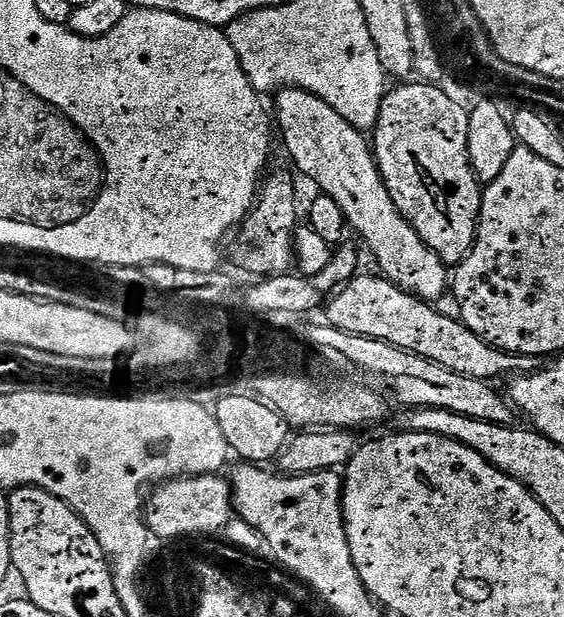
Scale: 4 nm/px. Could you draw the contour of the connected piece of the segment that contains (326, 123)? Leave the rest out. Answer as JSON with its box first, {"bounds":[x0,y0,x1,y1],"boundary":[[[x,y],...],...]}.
{"bounds":[276,87,446,300],"boundary":[[[286,87],[278,89],[276,94],[277,118],[281,121],[279,136],[286,155],[297,154],[297,158],[313,170],[313,176],[317,174],[312,181],[321,178],[315,184],[316,189],[332,204],[349,210],[345,221],[352,229],[354,226],[361,233],[362,240],[373,249],[373,258],[381,269],[378,271],[387,281],[422,300],[432,297],[431,275],[434,295],[446,293],[446,263],[423,244],[422,238],[397,211],[397,205],[387,197],[374,151],[362,131],[343,120],[325,101],[305,90]]]}

